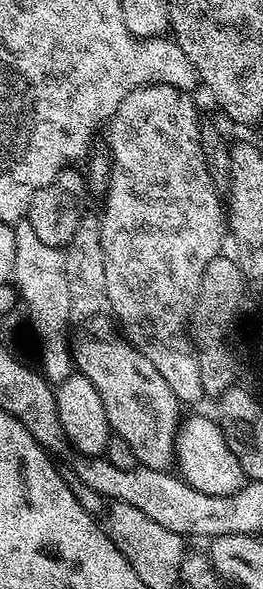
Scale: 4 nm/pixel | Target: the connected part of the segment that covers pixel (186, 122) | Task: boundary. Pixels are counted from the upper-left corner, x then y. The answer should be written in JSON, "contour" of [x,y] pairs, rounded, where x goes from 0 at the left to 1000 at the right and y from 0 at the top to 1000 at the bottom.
{"contour":[[[570,141],[548,148],[506,151],[490,158],[490,165],[475,165],[460,171],[460,178],[445,178],[445,185],[403,211],[411,216],[399,248],[422,260],[422,306],[399,333],[407,346],[395,348],[392,358],[384,357],[376,374],[384,423],[399,423],[399,497],[418,533],[460,550],[460,562],[483,581],[502,582],[574,615],[582,626],[597,626],[597,633],[612,633],[612,647],[627,647],[627,654],[643,654],[643,660],[658,660],[658,667],[696,688],[760,683],[776,676],[776,671],[757,666],[757,630],[741,630],[741,610],[726,610],[726,596],[711,596],[711,576],[696,576],[696,548],[715,548],[726,542],[768,465],[779,463],[783,452],[840,433],[852,424],[844,423],[848,397],[859,401],[871,392],[871,380],[856,370],[852,340],[840,336],[817,309],[795,301],[795,287],[779,287],[779,267],[764,260],[757,244],[764,200],[757,202],[757,188],[741,183],[741,175],[726,166],[730,163],[715,156],[673,151],[658,144]]]}

